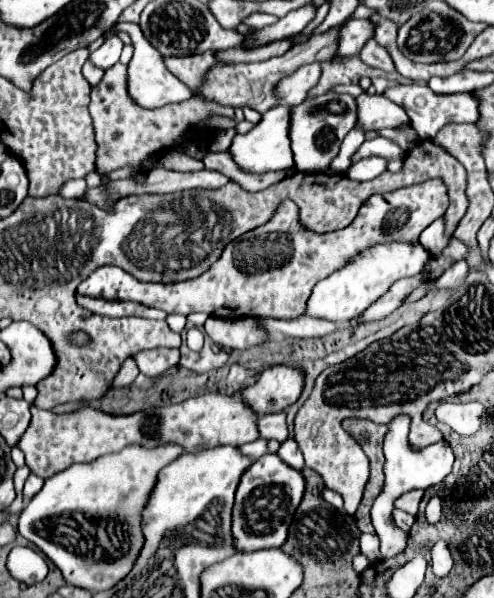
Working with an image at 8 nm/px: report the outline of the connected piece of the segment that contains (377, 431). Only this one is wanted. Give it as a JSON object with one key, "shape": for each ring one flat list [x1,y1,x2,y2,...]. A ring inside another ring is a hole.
{"shape":[[346,419,342,423,344,431,348,431,358,443,362,443,364,453,370,459,370,481,366,485,364,491,364,499,360,503,360,507,372,507,374,499,378,497,378,493,382,491,384,485,384,453,382,453,382,441,384,435,388,433,386,425,376,425,374,421,366,421,366,419]]}

